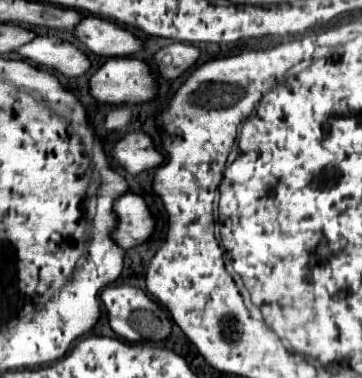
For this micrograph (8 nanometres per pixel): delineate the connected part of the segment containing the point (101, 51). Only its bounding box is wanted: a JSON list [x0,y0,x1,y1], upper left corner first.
[70,16,142,56]

